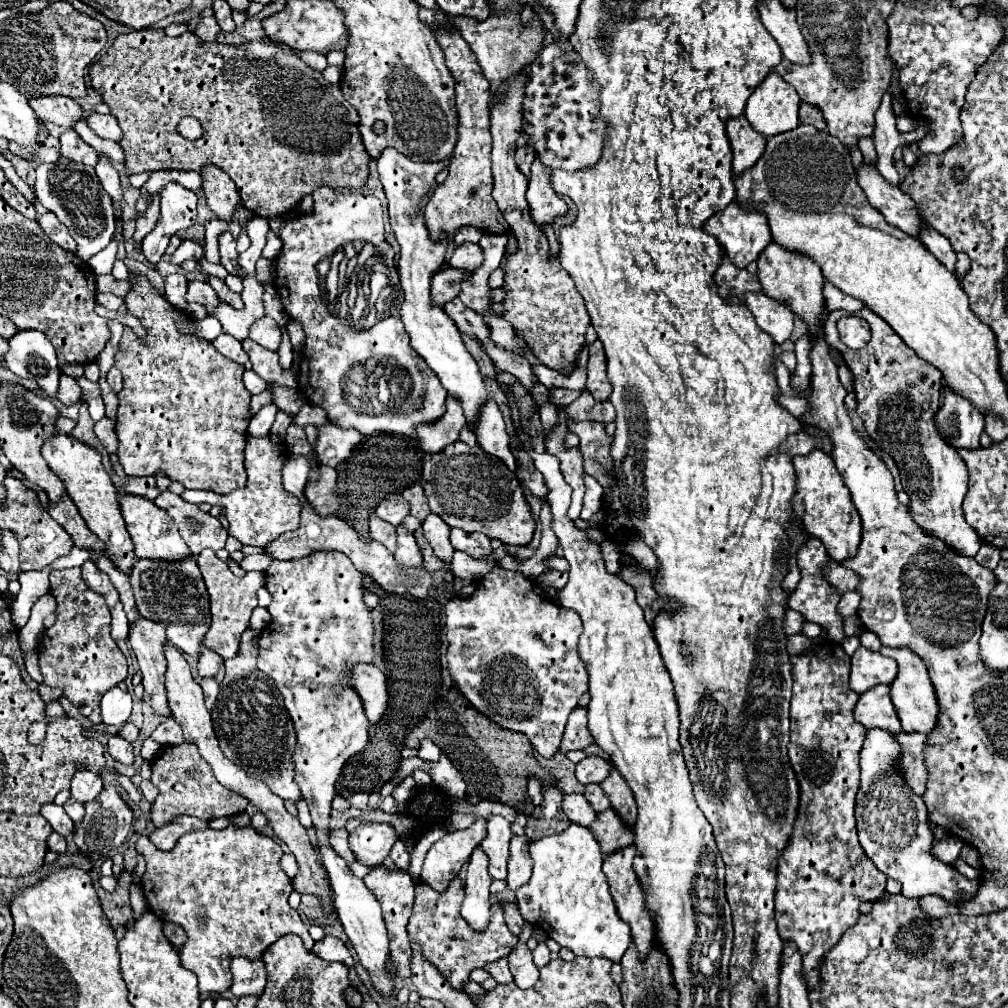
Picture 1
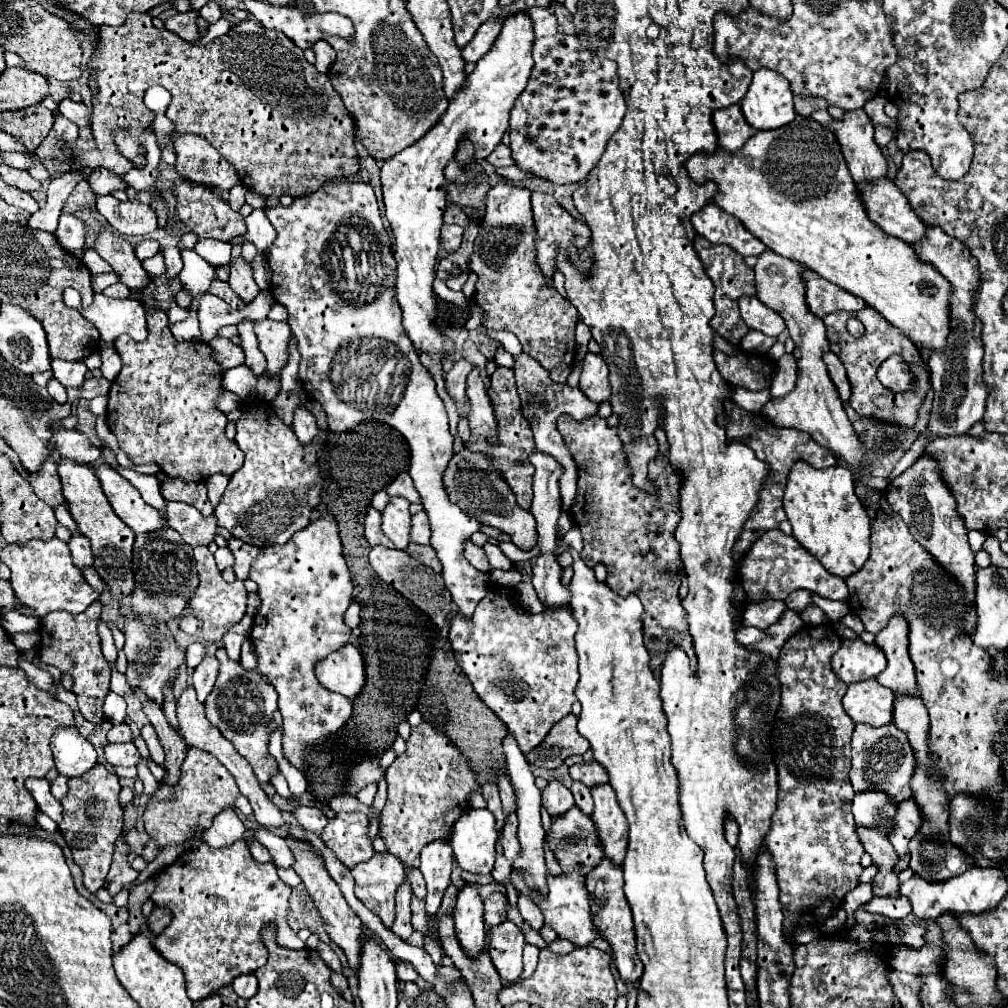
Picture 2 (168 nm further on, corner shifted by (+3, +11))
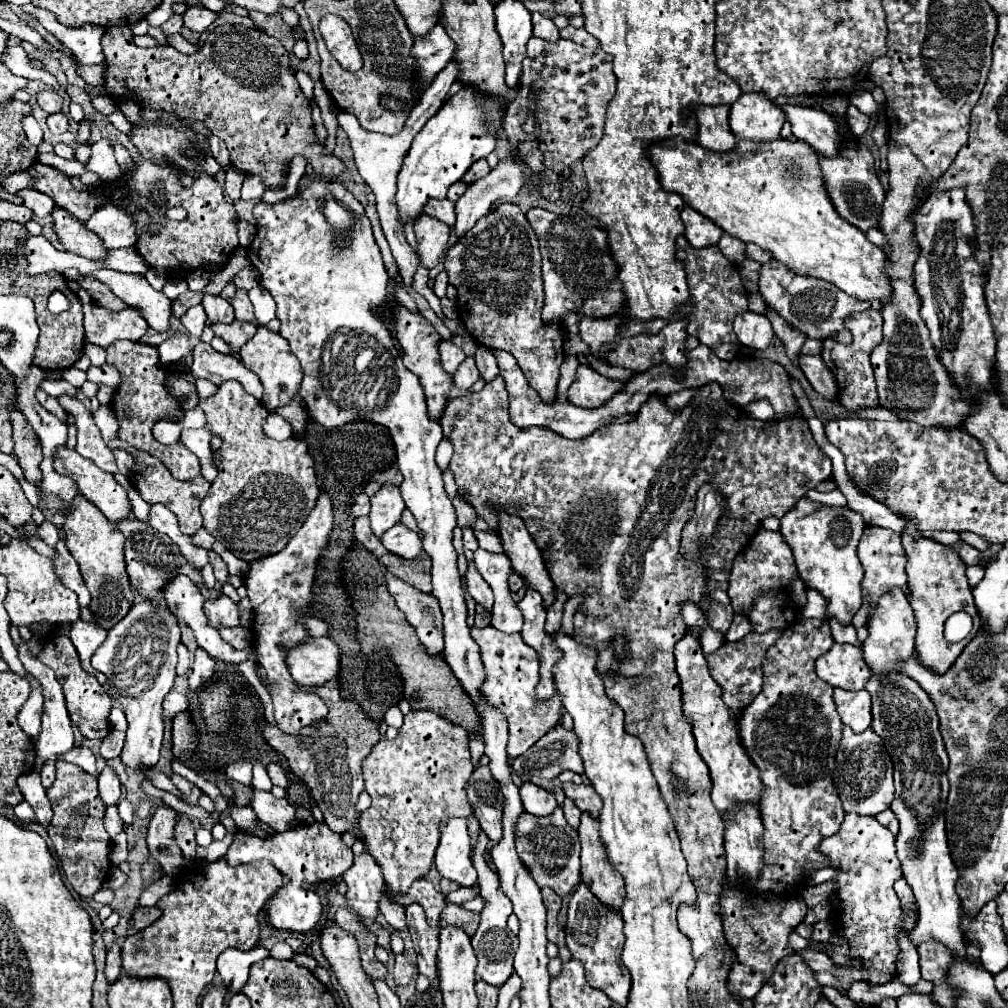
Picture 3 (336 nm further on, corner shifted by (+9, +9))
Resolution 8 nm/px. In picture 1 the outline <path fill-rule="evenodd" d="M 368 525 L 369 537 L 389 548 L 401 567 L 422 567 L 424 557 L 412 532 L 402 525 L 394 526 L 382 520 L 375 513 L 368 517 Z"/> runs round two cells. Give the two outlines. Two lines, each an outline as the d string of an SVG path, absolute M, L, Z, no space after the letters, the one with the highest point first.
M372 513L368 517L369 537L378 540L384 544L385 548L389 548L389 552L396 552L397 547L397 526L382 520L377 514Z
M397 525L397 547L393 553L397 563L401 567L422 567L424 557L413 533L402 525Z

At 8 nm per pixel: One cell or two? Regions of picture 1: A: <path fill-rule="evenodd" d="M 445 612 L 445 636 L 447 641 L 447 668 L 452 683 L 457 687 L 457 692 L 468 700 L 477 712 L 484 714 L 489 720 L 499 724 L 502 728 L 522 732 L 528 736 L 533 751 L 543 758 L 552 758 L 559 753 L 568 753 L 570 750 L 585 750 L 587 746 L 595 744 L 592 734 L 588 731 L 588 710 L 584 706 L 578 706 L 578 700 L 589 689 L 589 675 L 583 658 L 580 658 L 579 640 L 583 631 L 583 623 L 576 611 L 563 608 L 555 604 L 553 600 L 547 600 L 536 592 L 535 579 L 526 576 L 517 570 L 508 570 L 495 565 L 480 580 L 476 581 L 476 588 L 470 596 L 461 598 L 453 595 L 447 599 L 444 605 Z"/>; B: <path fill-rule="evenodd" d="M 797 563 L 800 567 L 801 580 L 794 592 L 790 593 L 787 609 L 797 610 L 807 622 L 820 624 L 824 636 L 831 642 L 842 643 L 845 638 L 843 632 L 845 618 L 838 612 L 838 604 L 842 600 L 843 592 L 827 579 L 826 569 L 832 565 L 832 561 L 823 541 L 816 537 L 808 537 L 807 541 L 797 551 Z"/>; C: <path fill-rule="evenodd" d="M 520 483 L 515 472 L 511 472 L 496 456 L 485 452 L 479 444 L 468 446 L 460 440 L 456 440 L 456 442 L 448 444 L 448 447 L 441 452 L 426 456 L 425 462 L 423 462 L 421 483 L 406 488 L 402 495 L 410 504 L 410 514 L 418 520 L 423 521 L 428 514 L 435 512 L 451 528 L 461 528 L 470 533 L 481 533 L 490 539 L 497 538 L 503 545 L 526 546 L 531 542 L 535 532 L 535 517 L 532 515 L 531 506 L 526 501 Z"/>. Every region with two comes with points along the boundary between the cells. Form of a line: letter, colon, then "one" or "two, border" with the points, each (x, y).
A: two, border (577, 705), (566, 720), (563, 736), (559, 743), (559, 752)
B: one
C: two, border (421, 483), (425, 497), (431, 511)

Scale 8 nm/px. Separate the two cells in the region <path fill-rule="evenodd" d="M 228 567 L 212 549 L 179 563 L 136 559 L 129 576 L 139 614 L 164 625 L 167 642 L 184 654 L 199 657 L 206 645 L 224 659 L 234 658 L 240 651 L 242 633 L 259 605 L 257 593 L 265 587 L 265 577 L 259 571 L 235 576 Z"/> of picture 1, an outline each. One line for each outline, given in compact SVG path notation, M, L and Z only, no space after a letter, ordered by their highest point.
M204 549L200 554L193 555L198 569L207 587L210 599L212 622L205 637L205 645L213 652L219 652L224 659L234 658L240 651L242 633L249 628L253 610L258 604L258 590L265 587L264 572L245 572L244 576L235 576L227 562L222 562L212 549Z
M136 559L129 576L139 614L164 625L167 642L184 654L201 656L212 614L207 587L195 559L180 560L179 563Z

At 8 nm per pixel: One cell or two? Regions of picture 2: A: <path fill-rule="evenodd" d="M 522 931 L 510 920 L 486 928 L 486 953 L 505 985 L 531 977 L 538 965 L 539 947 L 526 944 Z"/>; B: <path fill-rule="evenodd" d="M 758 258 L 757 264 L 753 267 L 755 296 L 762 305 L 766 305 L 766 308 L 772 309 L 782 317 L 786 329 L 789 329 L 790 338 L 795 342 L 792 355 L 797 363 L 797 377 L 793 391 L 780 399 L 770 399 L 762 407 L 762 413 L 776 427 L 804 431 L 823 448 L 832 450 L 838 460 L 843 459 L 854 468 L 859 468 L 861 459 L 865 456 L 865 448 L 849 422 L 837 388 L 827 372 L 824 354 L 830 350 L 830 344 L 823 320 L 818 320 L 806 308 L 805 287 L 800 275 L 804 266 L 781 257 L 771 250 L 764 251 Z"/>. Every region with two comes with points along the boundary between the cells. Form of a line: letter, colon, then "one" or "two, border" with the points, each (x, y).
A: two, border (525, 943), (521, 956), (522, 970), (515, 980), (516, 982)
B: one

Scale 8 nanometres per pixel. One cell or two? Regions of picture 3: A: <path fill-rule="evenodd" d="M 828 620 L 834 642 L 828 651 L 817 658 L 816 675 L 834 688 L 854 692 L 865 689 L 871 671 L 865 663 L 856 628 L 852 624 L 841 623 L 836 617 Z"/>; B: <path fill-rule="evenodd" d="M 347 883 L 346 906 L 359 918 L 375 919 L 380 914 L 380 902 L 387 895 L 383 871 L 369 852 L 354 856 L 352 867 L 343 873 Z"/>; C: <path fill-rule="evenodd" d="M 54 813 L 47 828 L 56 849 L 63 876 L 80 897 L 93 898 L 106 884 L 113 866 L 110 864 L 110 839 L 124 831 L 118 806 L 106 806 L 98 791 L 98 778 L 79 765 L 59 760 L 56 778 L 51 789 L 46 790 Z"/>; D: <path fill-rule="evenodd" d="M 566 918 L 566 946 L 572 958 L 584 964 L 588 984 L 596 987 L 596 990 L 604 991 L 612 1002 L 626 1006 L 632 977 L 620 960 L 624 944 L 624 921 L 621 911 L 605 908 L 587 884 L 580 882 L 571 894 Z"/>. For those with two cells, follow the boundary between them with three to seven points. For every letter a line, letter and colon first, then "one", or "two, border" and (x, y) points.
A: two, border (834, 642), (849, 642), (861, 647)
B: one
C: two, border (106, 806), (103, 826), (111, 837)
D: one

